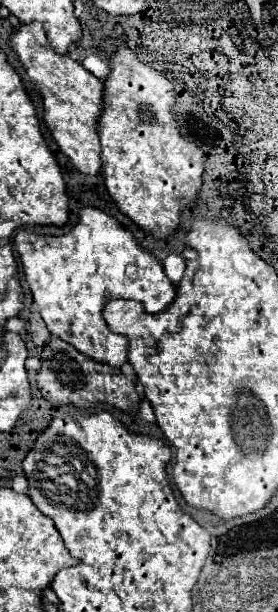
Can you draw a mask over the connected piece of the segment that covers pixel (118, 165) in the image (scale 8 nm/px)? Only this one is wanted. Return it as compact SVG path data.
M120 42L110 54L110 74L104 80L104 104L98 118L98 136L102 144L102 176L110 196L116 200L122 214L136 222L156 238L174 234L180 222L180 212L186 208L202 184L202 148L180 134L176 122L176 92L174 84L156 68L138 60L138 56Z

